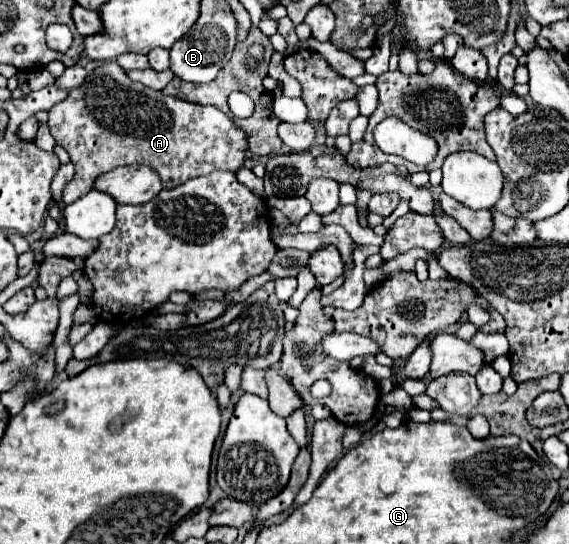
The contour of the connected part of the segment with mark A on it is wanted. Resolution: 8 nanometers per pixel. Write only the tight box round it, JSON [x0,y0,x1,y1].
[49,62,247,204]

